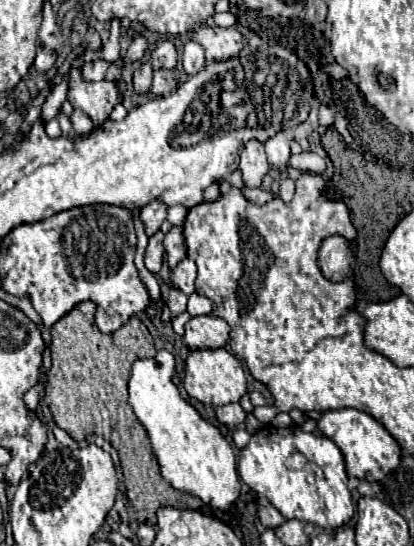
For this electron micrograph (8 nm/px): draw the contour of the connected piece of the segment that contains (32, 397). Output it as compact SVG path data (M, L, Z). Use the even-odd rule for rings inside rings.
M38 383L36 387L32 387L26 395L24 395L24 403L26 403L26 407L30 409L30 411L36 411L36 407L38 407L38 401L40 401L40 393L44 391L44 383Z

